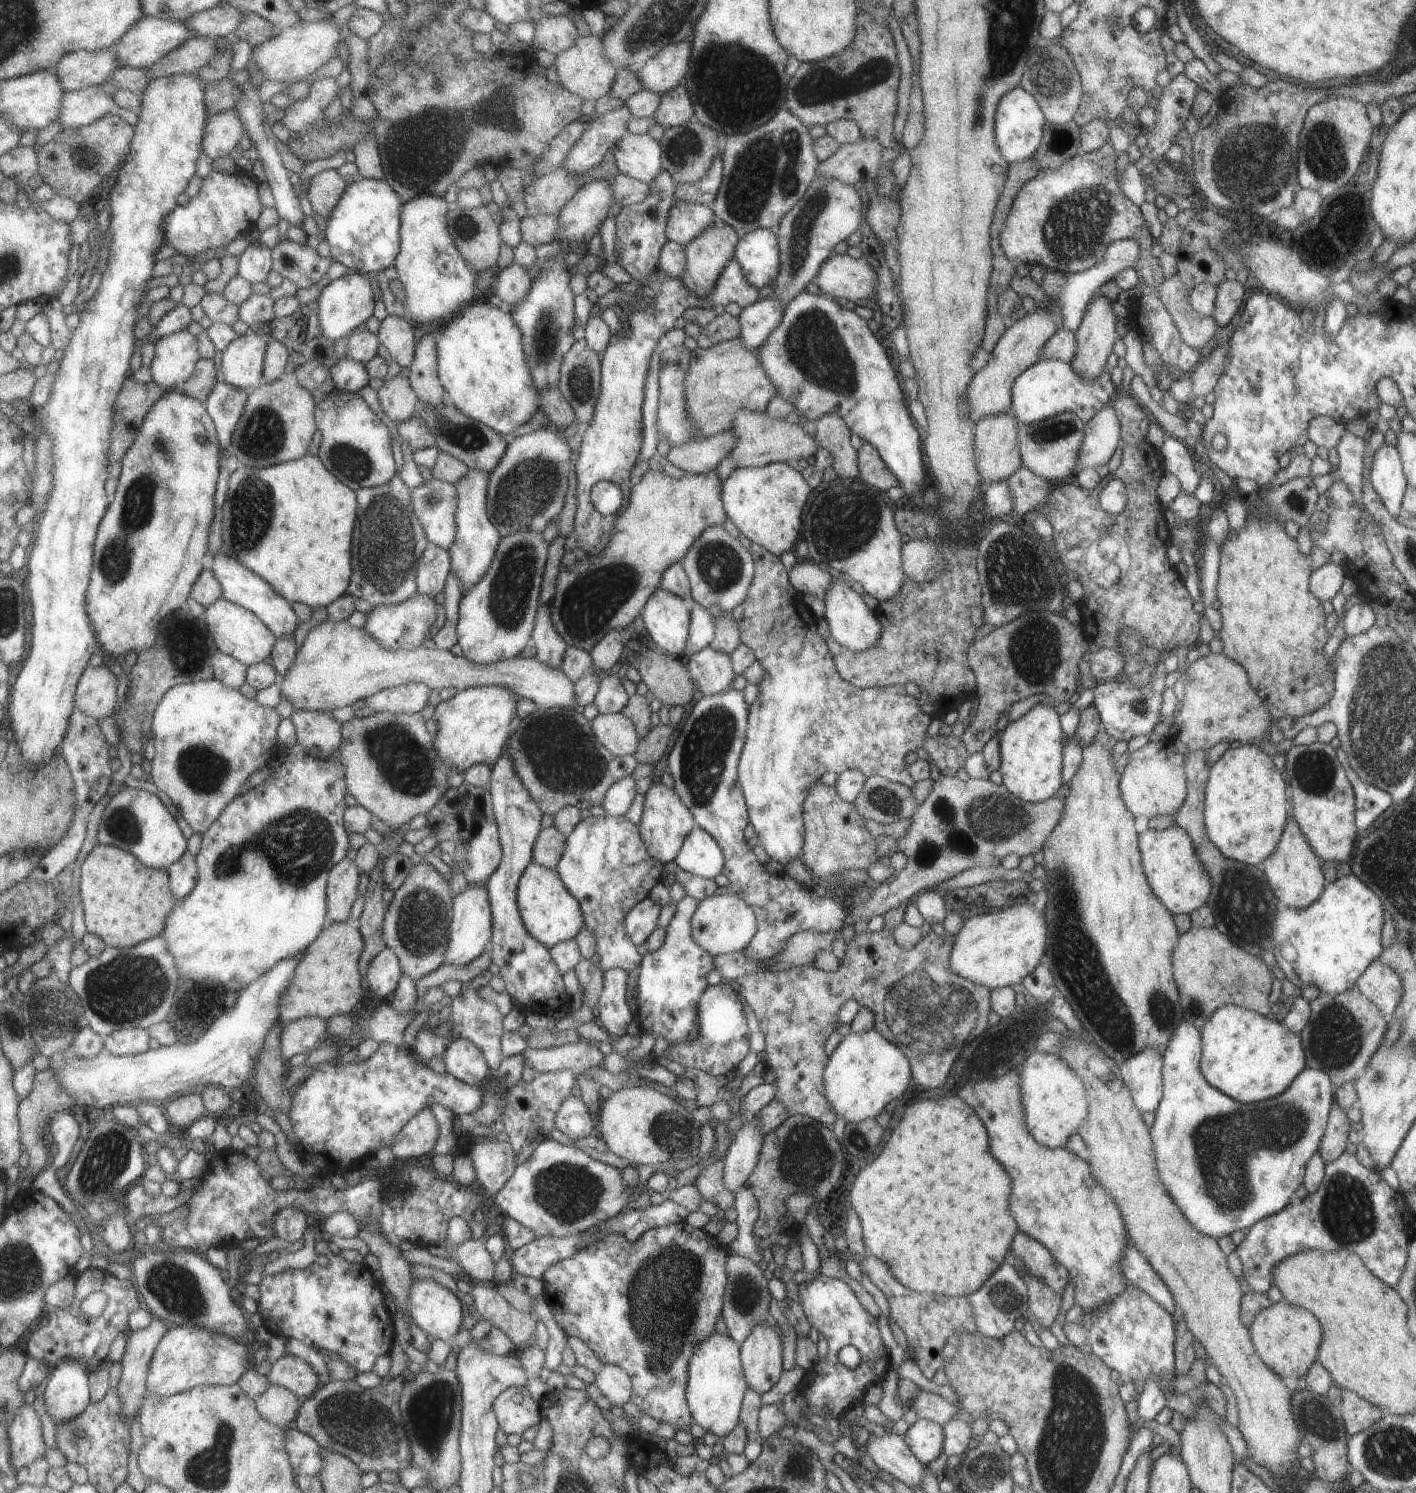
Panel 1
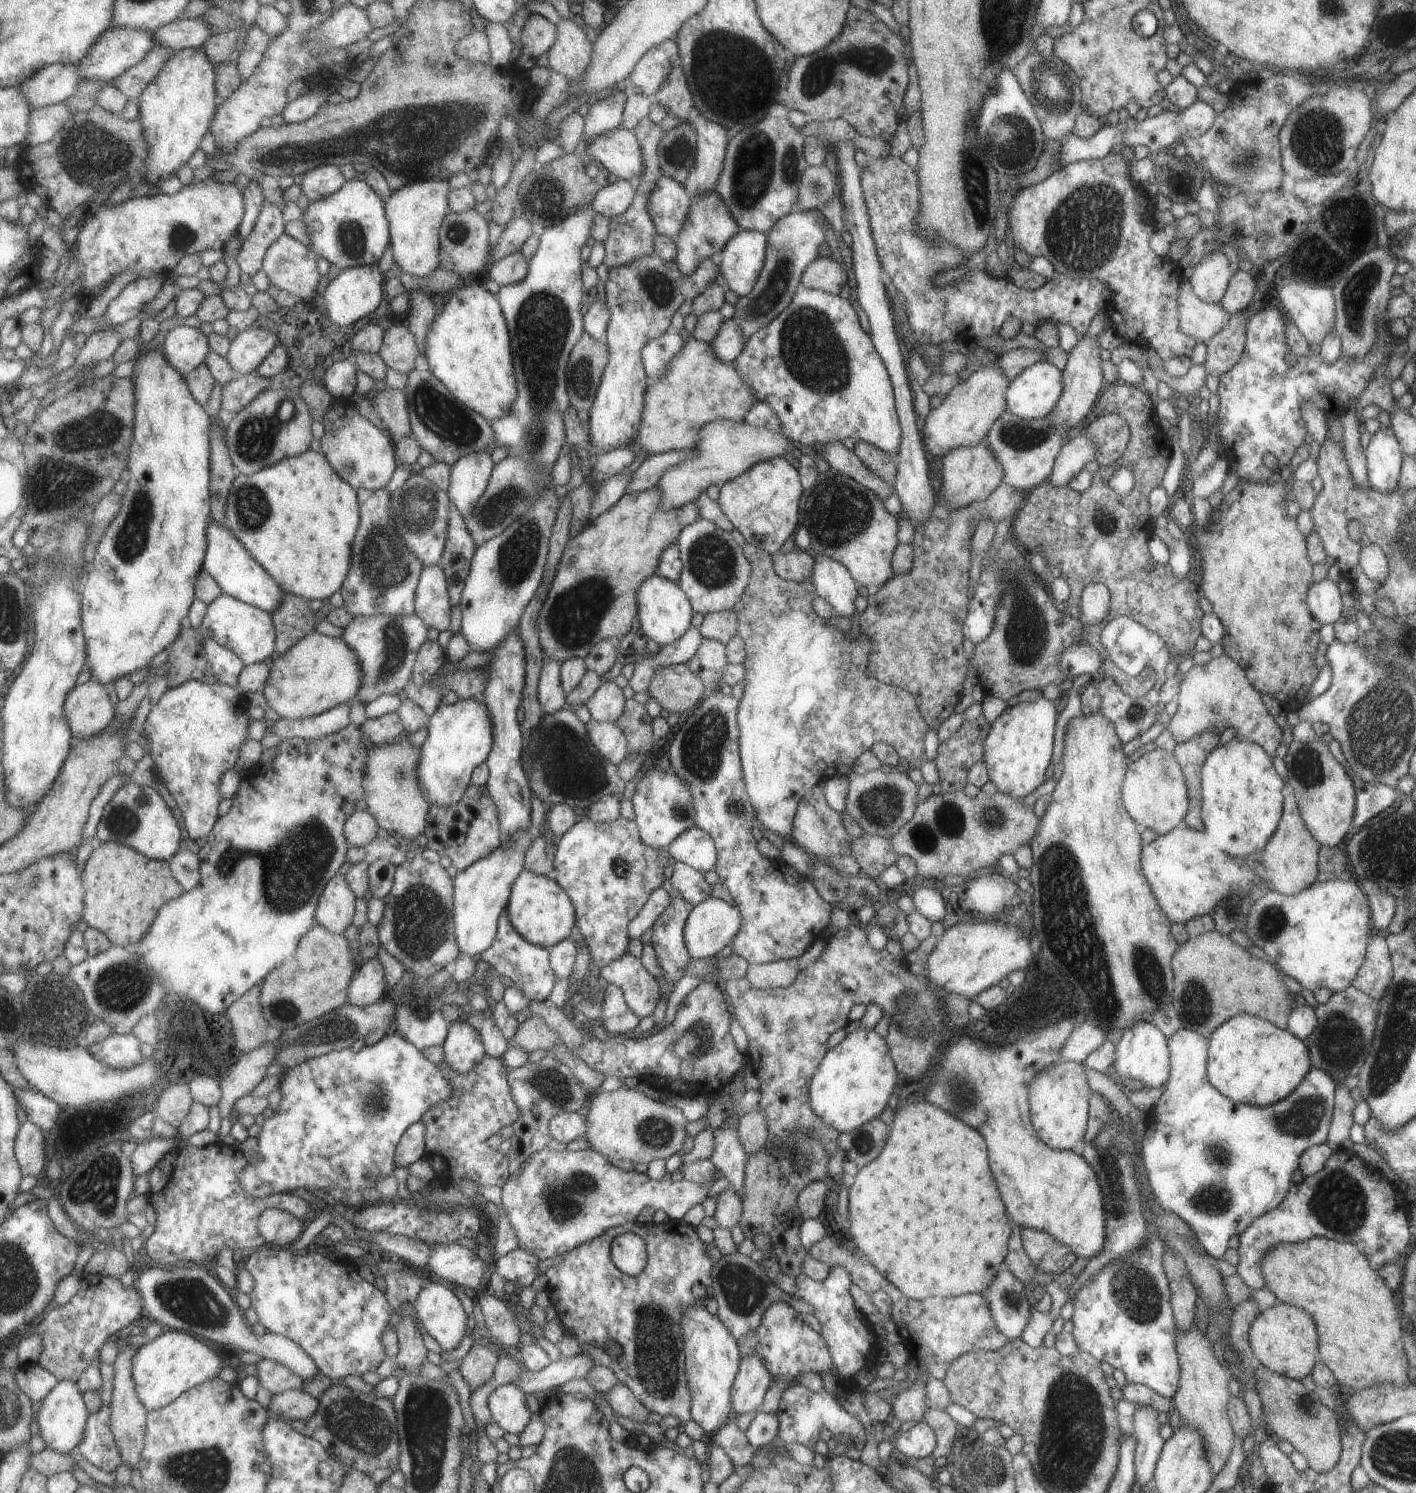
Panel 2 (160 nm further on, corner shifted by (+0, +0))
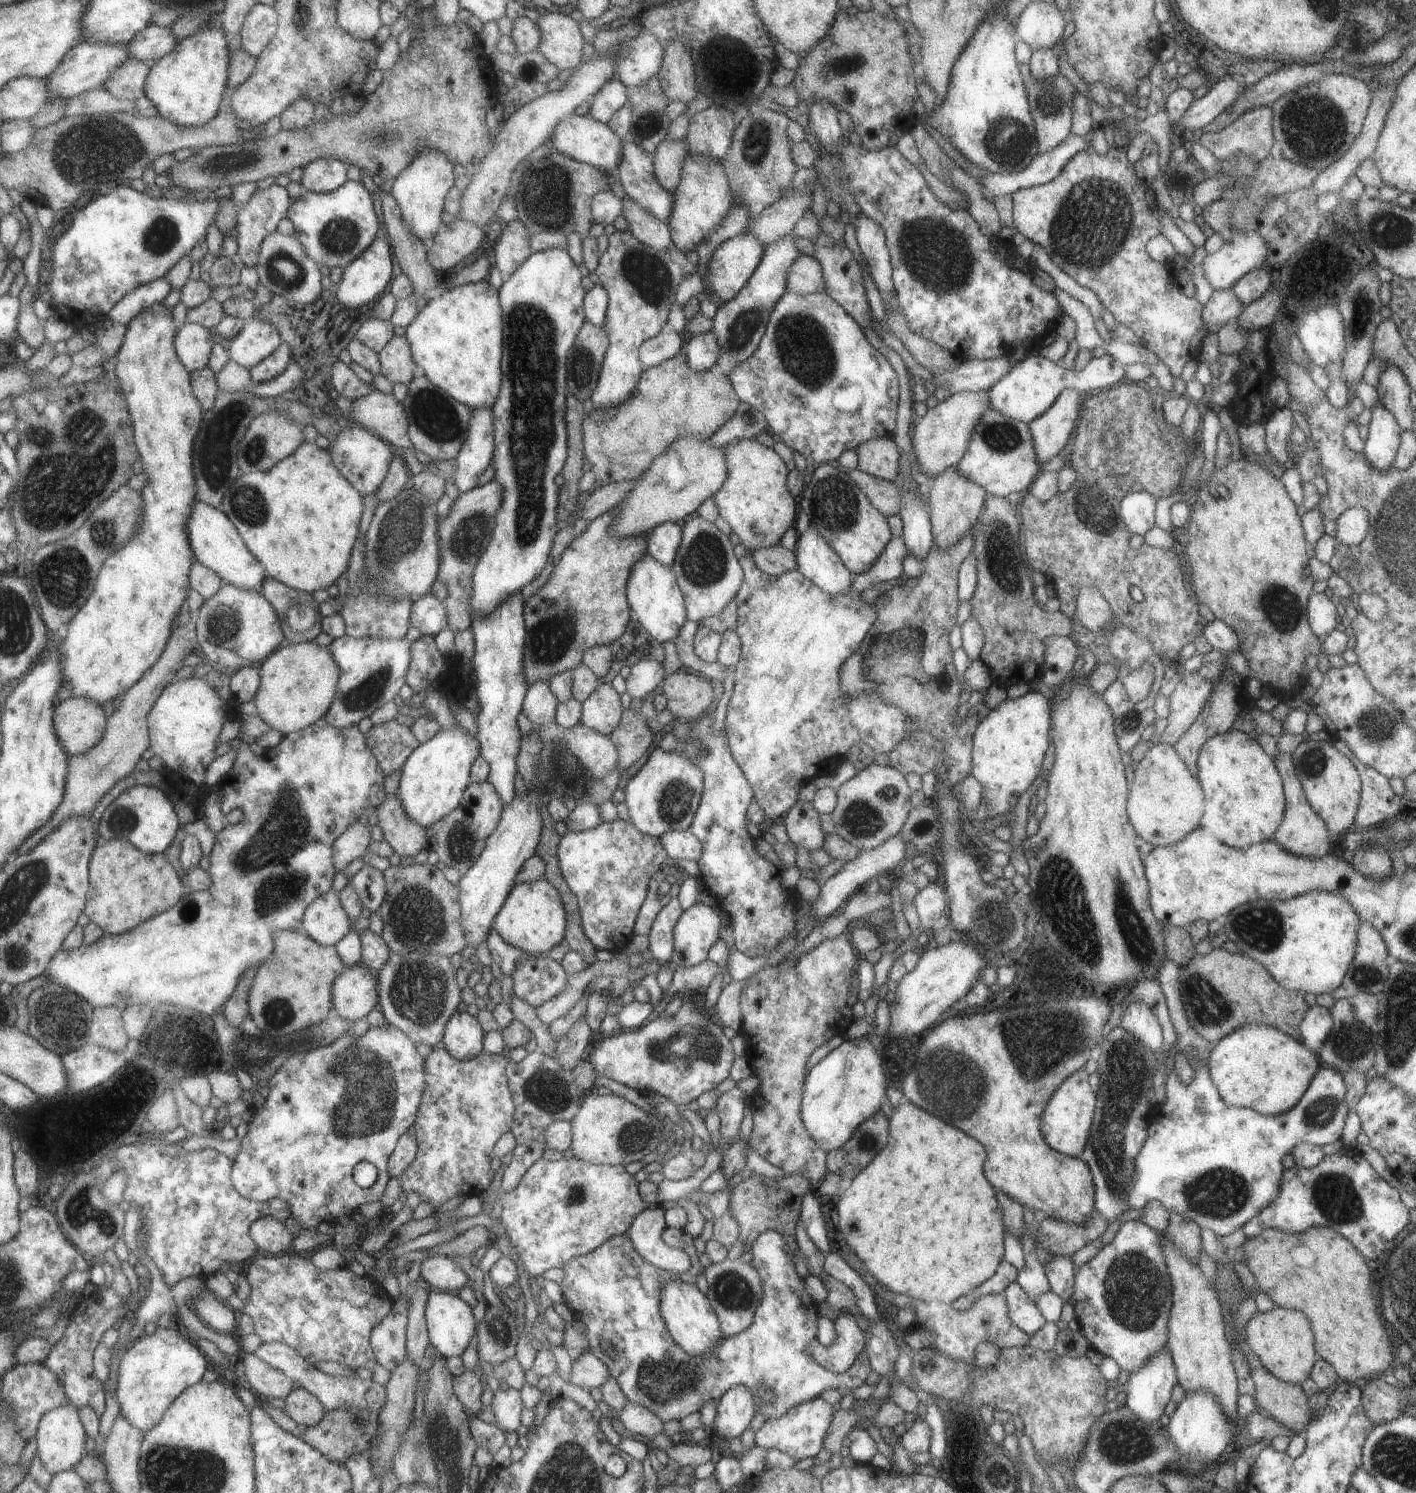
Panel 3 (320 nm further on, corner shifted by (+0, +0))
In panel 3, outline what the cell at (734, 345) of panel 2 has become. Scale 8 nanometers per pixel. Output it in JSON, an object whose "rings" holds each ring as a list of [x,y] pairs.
{"rings":[[[713,330],[706,334],[686,336],[684,340],[685,346],[680,350],[691,370],[708,370],[715,364],[719,348]]]}

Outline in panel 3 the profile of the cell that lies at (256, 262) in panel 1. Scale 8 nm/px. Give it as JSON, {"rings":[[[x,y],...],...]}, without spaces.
{"rings":[[[271,185],[265,190],[256,190],[252,197],[237,213],[238,243],[237,254],[246,267],[258,267],[261,260],[261,248],[265,238],[274,234],[281,222],[288,217],[289,210],[295,201],[291,198],[289,190],[283,186]]]}

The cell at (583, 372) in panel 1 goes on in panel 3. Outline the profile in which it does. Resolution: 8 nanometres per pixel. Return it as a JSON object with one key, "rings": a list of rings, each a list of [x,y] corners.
{"rings":[[[585,321],[566,358],[566,386],[579,401],[595,391],[607,348],[605,329]]]}

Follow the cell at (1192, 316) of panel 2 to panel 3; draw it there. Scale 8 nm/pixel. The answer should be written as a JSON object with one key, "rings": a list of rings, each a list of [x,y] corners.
{"rings":[[[1231,288],[1212,292],[1205,305],[1202,306],[1200,313],[1202,325],[1207,324],[1209,330],[1217,332],[1217,328],[1221,328],[1223,324],[1236,320],[1243,308],[1241,302],[1233,296]]]}

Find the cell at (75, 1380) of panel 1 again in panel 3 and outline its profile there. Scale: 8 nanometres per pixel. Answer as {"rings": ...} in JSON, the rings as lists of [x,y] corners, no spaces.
{"rings":[[[73,1402],[45,1412],[36,1436],[38,1455],[46,1471],[51,1475],[57,1472],[73,1471],[73,1468],[87,1455],[85,1448],[87,1448],[88,1435],[81,1421],[80,1408]]]}

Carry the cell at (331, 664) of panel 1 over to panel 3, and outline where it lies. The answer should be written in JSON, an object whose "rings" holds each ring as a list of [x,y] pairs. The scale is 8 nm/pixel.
{"rings":[[[312,641],[294,645],[286,643],[261,666],[261,688],[259,688],[255,701],[258,708],[257,715],[280,732],[281,736],[304,730],[329,714],[329,710],[337,698],[341,668],[337,664],[337,658],[333,658],[328,647],[316,646]]]}

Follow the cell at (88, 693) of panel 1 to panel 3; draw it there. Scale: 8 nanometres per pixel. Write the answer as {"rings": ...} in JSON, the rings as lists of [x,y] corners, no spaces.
{"rings":[[[83,696],[60,703],[54,716],[55,727],[69,757],[95,748],[105,737],[108,726],[103,706]]]}

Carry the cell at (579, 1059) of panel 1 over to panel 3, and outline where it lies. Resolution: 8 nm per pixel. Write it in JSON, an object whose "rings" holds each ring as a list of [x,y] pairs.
{"rings":[[[688,993],[692,997],[681,1002],[681,1008],[673,1016],[660,1016],[645,1024],[643,1028],[629,1030],[616,1036],[599,1035],[587,1048],[585,1060],[588,1061],[595,1072],[612,1081],[629,1087],[640,1093],[657,1093],[667,1098],[677,1107],[689,1103],[703,1092],[709,1092],[729,1077],[735,1054],[730,1040],[723,1035],[723,1027],[711,1013],[700,1012],[697,1008],[696,993]]]}

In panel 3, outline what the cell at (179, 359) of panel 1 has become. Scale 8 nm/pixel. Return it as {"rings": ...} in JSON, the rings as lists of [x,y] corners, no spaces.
{"rings":[[[188,322],[175,334],[176,352],[187,370],[193,372],[208,367],[213,348],[216,346],[216,341],[213,340],[214,334],[213,330],[207,329],[201,324]]]}

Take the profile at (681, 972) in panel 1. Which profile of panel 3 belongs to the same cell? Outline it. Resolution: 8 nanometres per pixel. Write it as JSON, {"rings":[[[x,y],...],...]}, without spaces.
{"rings":[[[670,898],[669,902],[659,910],[648,935],[648,950],[657,961],[670,961],[673,952],[673,926],[677,924],[683,910],[678,898]]]}

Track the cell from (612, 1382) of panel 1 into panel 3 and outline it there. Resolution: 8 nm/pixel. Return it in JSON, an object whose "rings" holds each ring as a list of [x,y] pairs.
{"rings":[[[628,1401],[616,1416],[631,1437],[645,1438],[664,1432],[662,1421],[653,1412],[633,1402]]]}

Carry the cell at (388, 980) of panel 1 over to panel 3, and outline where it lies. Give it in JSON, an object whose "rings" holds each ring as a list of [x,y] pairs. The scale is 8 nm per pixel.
{"rings":[[[349,966],[337,978],[333,988],[335,1010],[351,1021],[366,1017],[373,1008],[380,1008],[379,978],[369,966]]]}

